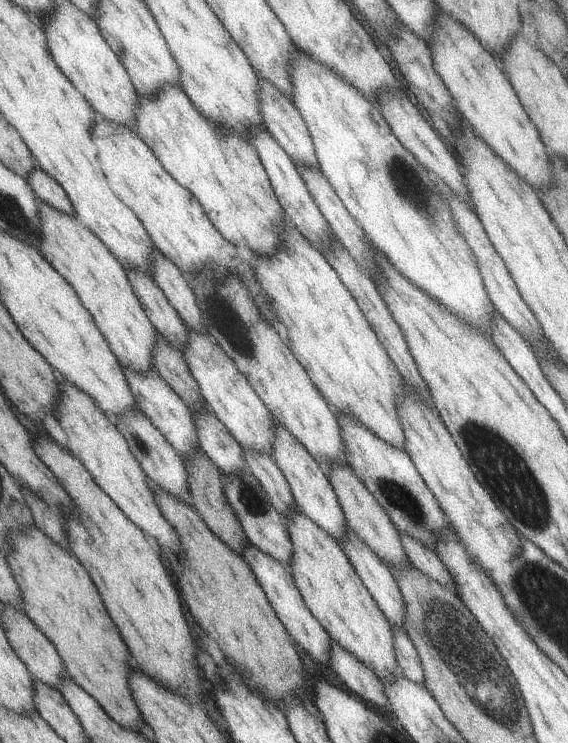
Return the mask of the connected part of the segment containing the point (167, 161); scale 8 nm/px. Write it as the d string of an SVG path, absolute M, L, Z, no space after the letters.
M178 85L160 90L155 99L140 95L135 122L132 121L131 126L132 130L152 149L163 169L198 199L205 215L229 243L234 246L246 245L254 255L263 257L270 256L281 245L283 208L273 191L256 149L242 135L219 133L213 124L197 111Z

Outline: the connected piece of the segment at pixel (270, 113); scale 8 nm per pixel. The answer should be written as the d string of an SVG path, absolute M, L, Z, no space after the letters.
M262 77L259 78L259 111L265 129L281 144L286 154L295 162L296 166L302 165L308 168L319 169L319 164L315 155L313 140L306 123L300 116L299 109L294 106L279 88Z

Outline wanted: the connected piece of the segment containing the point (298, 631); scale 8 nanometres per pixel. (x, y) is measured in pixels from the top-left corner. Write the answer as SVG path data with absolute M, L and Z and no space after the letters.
M250 543L248 547L243 550L242 558L244 558L248 566L252 569L256 580L266 593L267 599L270 601L274 612L284 625L286 632L291 636L290 638L292 638L296 644L299 644L302 650L304 650L312 660L320 662L320 664L327 664L328 667L330 667L329 654L331 653L331 638L324 628L322 628L319 620L316 620L316 617L312 616L312 613L304 604L303 598L295 585L288 566L283 566L277 560L266 555L265 552L262 552Z

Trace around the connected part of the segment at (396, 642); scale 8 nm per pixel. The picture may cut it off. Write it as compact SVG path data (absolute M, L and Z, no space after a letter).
M393 628L393 647L400 675L423 684L423 668L416 647L404 629Z

